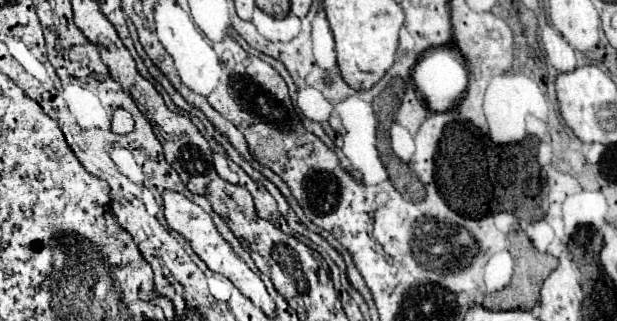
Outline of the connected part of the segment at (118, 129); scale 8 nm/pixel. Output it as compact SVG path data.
M116 110L112 118L112 132L114 134L128 134L134 128L134 120L126 110Z

